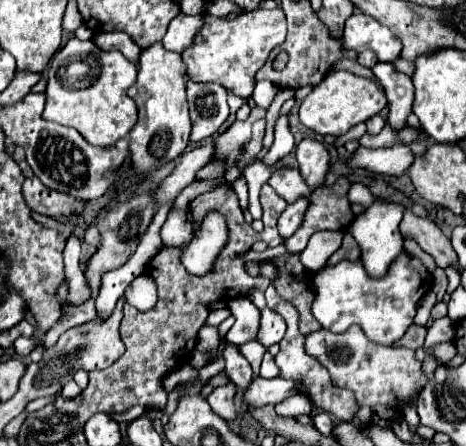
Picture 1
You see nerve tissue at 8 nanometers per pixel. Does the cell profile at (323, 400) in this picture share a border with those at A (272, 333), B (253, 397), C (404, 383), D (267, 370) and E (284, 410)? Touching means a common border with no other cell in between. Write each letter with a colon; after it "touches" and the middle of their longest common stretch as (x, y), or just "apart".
A: touches (282, 318)
B: touches (292, 382)
C: touches (329, 374)
D: touches (277, 366)
E: touches (306, 396)

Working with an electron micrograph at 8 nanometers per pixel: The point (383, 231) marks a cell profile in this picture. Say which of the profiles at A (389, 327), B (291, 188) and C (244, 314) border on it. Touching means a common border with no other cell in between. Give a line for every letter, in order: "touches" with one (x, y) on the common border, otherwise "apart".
A: touches (386, 269)
B: apart
C: apart

